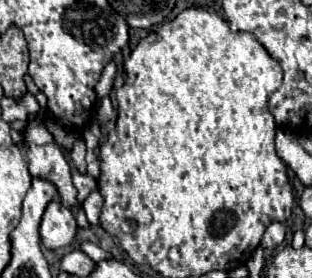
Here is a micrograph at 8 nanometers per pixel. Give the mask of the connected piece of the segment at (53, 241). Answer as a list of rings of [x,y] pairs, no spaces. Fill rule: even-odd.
[[[56,197],[50,201],[50,205],[44,211],[42,223],[40,223],[40,237],[42,243],[48,249],[66,247],[72,243],[74,235],[78,231],[76,217],[70,207],[62,205],[62,201]]]

